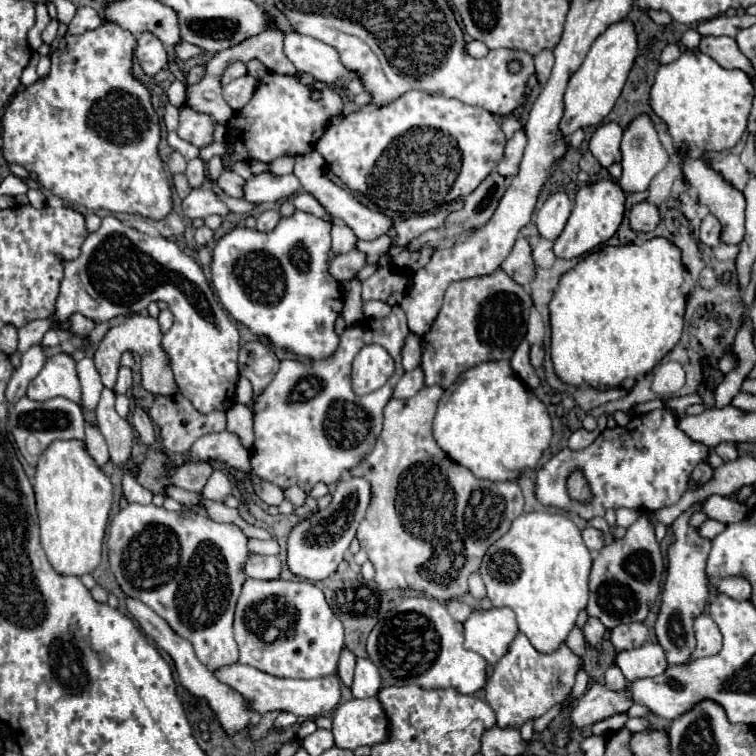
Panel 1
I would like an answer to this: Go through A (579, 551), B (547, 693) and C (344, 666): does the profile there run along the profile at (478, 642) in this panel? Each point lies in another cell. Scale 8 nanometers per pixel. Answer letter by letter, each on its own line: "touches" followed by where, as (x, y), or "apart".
A: touches (513, 613)
B: touches (506, 651)
C: apart

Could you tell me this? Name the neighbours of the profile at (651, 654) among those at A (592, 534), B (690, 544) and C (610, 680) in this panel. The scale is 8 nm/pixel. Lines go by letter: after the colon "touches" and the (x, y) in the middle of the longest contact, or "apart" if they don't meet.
A: apart
B: touches (663, 650)
C: touches (621, 672)

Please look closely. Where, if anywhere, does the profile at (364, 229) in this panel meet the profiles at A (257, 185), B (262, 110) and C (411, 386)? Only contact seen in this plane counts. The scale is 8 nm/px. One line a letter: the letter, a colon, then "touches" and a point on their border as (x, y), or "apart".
A: touches (298, 180)
B: touches (304, 153)
C: apart

